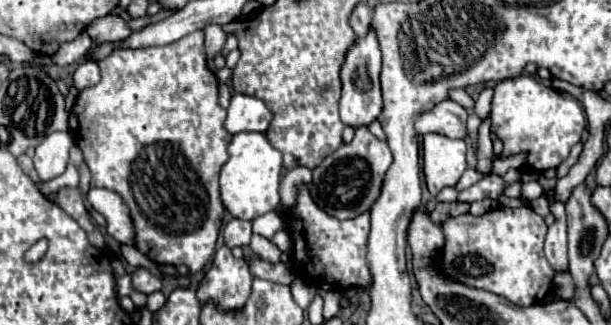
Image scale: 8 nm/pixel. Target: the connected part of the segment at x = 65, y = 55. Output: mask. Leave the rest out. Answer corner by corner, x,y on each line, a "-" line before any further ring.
82,31
74,41
68,41
64,45
60,45
58,53
52,55
52,61
56,65
72,65
72,63
78,63
86,51
92,47
92,39
88,37
86,31

